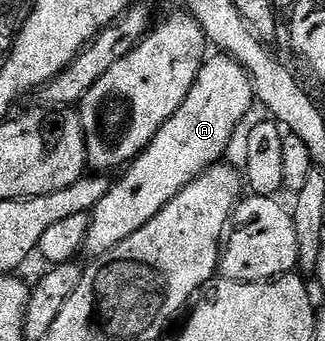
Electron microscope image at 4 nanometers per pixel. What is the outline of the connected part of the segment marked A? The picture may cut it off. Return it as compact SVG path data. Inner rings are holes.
M210 56L203 62L184 104L176 108L176 112L156 132L156 136L146 145L146 149L125 167L122 179L113 187L107 189L102 199L95 204L90 214L90 227L84 247L85 253L91 259L102 258L112 248L116 248L132 232L140 232L148 220L152 220L161 212L171 200L182 191L185 186L192 184L192 180L199 178L210 166L219 165L234 138L234 129L246 118L246 113L256 106L254 89L250 83L250 76L245 68L229 56Z

